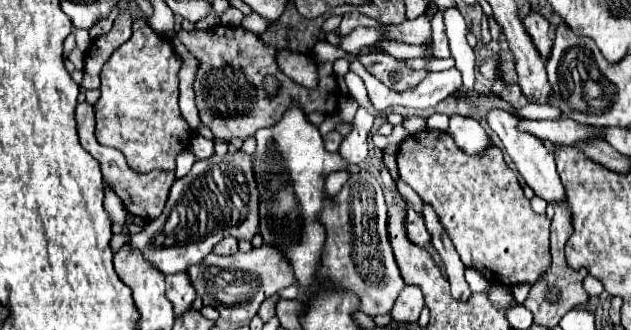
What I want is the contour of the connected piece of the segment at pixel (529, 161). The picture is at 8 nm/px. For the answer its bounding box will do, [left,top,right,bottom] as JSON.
[487,108,565,202]

